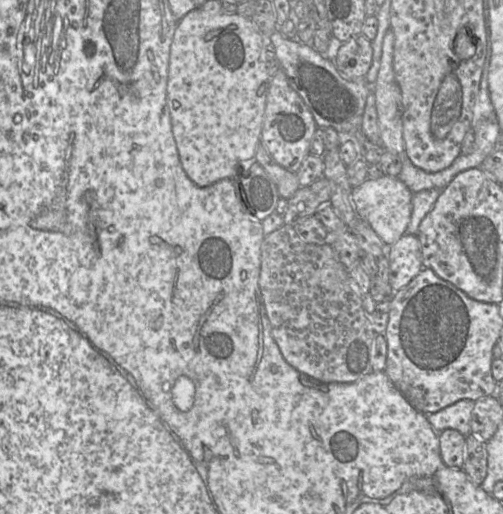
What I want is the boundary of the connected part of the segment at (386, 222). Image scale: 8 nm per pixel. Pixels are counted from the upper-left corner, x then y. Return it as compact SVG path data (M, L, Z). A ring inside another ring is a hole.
M383 175L377 179L366 179L352 189L352 203L359 219L366 221L386 246L396 243L404 234L412 213L410 189L398 178Z

